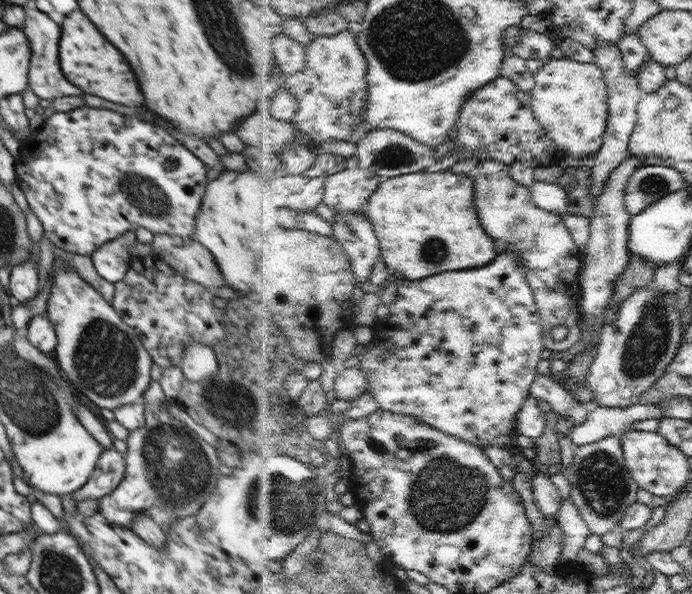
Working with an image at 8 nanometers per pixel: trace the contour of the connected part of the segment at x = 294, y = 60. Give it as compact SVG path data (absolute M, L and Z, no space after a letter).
M283 33L275 37L273 43L277 60L286 76L307 67L307 47L302 42Z

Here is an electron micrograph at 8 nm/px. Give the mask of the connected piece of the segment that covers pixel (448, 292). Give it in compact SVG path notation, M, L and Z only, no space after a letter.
M502 251L492 264L488 264L484 268L450 271L422 280L406 278L398 286L397 298L390 308L388 317L384 321L376 321L373 325L374 338L369 344L367 352L362 355L359 364L359 368L370 380L369 391L377 398L381 409L418 417L442 432L458 436L462 440L470 440L472 444L480 446L485 451L490 446L505 449L506 446L510 446L512 440L519 434L517 432L518 417L532 394L532 386L539 374L539 365L548 356L548 349L545 346L543 314L537 302L537 293L534 292L534 287L529 281L528 268L524 266L524 262L520 258L520 252Z

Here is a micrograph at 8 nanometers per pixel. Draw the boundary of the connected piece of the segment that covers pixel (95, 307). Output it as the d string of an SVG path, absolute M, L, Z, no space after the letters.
M58 269L51 277L52 291L48 297L46 315L54 325L57 334L57 346L53 351L55 360L66 372L66 378L74 384L78 392L82 392L88 400L98 404L98 409L110 409L138 403L143 399L144 392L149 387L152 370L152 360L148 351L143 348L134 330L128 326L120 315L88 282L84 281L76 271Z

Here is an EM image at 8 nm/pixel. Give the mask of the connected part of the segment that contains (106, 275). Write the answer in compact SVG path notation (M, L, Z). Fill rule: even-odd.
M125 232L118 239L98 246L90 255L96 272L108 282L118 282L126 276L133 255L130 247L136 243L136 233Z

